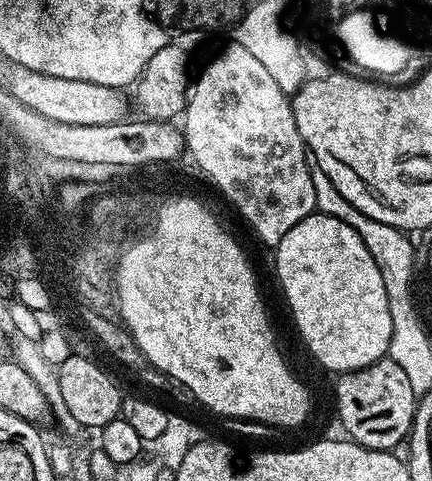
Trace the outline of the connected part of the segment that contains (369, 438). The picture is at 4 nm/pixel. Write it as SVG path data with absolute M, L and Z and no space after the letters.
M389 357L377 359L372 365L337 376L334 399L338 402L338 419L353 442L373 451L393 452L398 442L409 436L414 425L416 396L404 369Z

